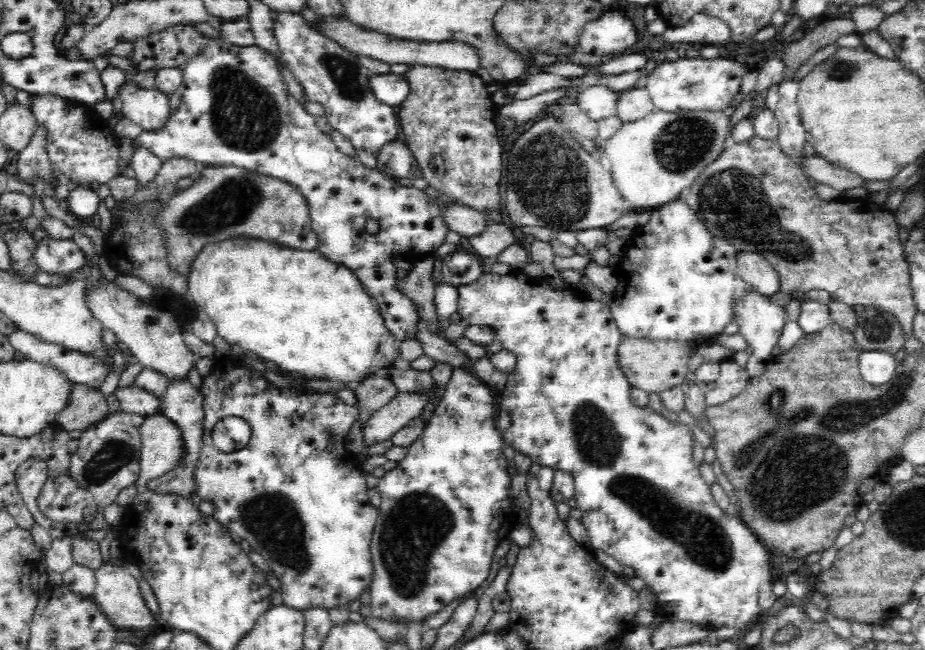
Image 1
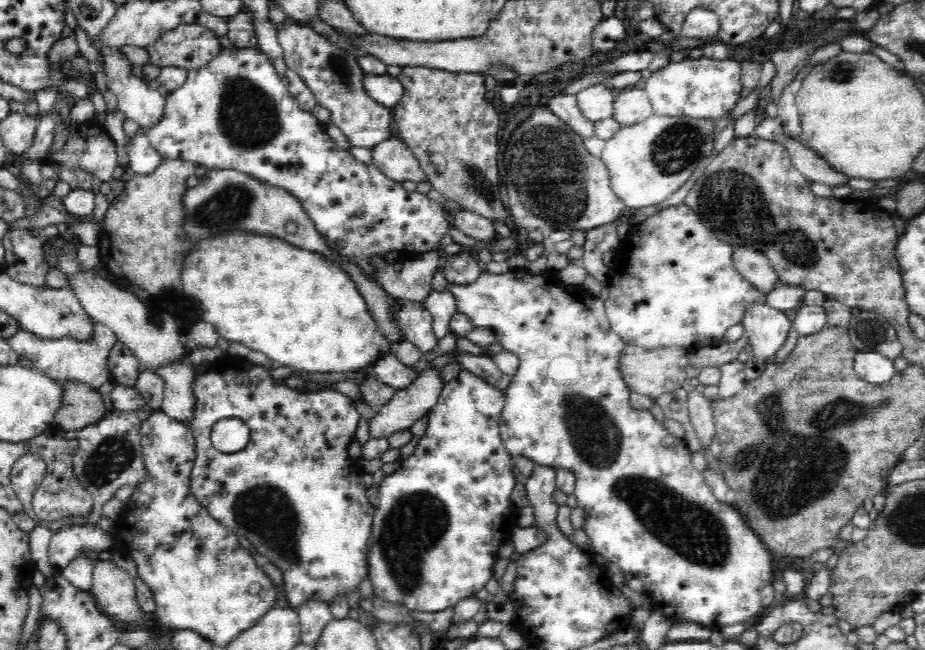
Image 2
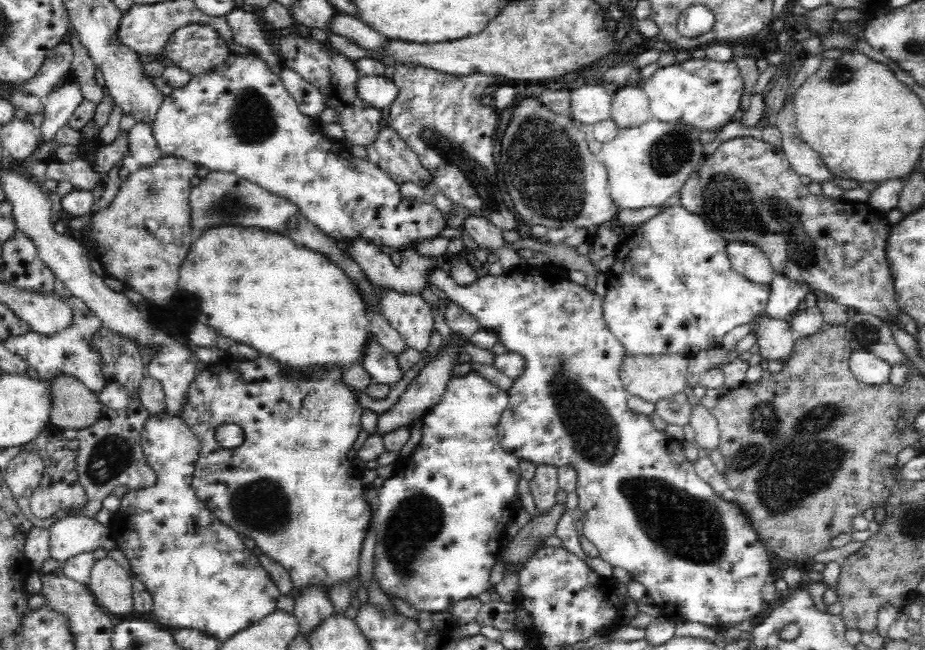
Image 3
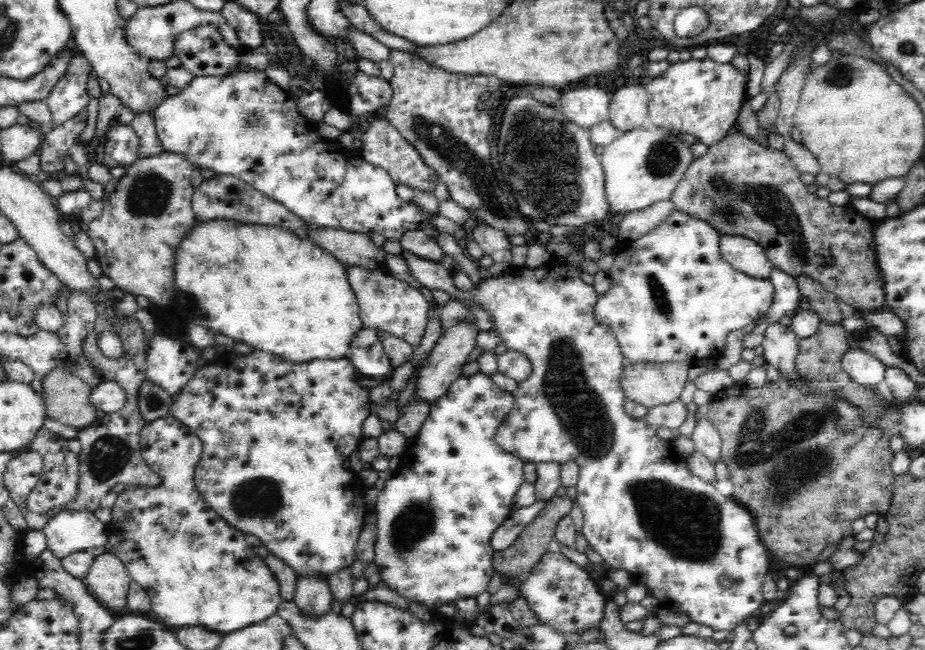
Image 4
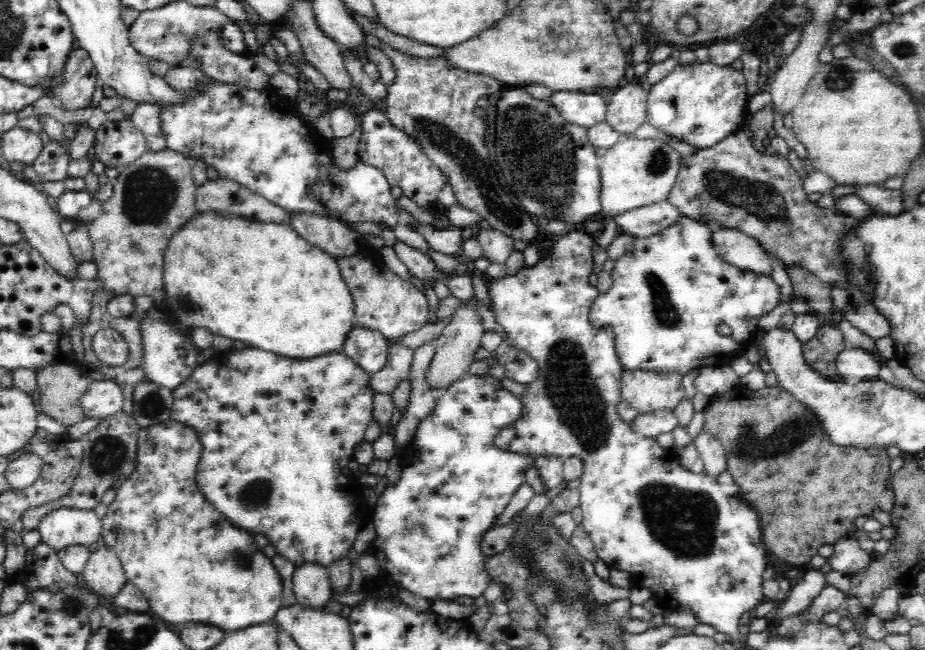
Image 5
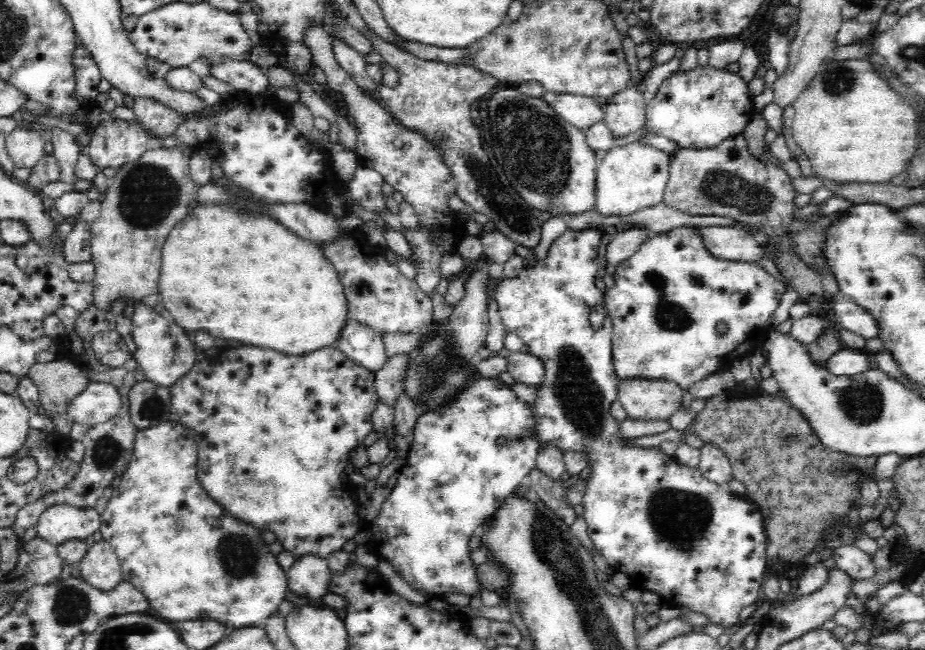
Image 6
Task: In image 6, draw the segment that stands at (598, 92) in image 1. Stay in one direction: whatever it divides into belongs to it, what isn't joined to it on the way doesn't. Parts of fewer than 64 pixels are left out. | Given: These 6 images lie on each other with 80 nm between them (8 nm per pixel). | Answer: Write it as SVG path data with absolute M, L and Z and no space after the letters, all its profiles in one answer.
M544 91L541 99L547 102L560 118L579 129L584 130L603 120L603 104L594 98Z

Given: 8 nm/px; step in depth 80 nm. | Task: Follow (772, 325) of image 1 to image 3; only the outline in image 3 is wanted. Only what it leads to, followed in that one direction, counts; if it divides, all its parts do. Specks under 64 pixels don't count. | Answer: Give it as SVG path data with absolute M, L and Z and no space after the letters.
M764 314L755 316L751 323L751 330L756 330L758 336L755 351L761 354L764 363L780 360L784 366L794 350L796 337L791 325L784 320L768 319Z

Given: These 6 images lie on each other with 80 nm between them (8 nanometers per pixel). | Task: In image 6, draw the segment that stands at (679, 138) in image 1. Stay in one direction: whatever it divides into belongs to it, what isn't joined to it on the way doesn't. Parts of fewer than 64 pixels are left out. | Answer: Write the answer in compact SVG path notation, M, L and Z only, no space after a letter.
M654 146L611 147L606 157L597 164L595 174L595 210L602 216L630 216L640 210L662 203L669 180L670 153L655 150Z

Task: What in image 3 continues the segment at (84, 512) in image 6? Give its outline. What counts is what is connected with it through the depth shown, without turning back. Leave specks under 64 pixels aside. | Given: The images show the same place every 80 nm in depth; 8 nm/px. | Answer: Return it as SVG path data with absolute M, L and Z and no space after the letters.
M66 515L48 528L49 555L58 562L66 562L80 553L96 548L108 551L116 543L109 535L109 527L98 523L94 517Z

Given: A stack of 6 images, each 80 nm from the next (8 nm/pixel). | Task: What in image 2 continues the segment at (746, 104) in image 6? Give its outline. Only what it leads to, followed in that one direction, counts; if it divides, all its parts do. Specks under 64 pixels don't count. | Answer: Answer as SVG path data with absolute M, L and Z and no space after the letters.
M704 56L680 62L670 61L667 66L654 71L641 85L649 96L654 114L666 117L686 115L693 119L724 118L741 99L743 88L739 62Z

